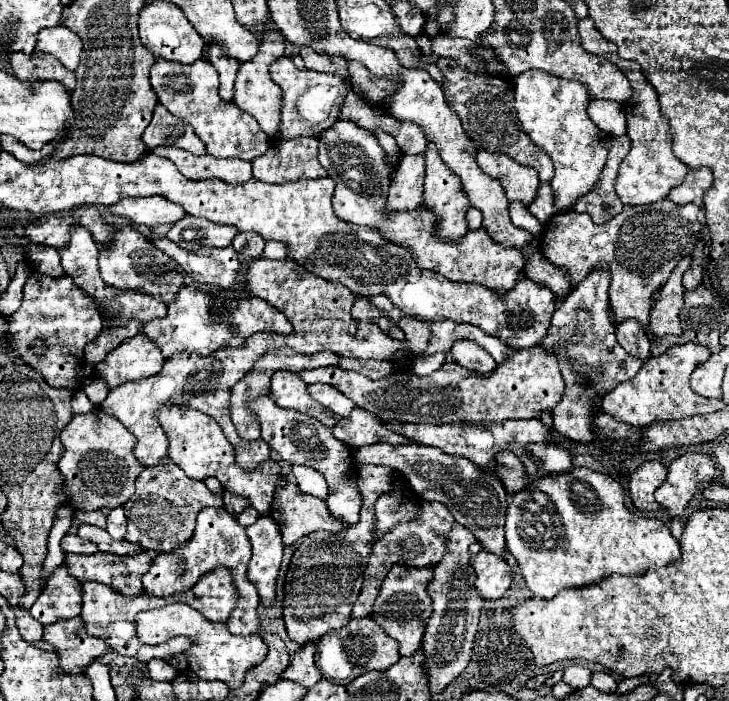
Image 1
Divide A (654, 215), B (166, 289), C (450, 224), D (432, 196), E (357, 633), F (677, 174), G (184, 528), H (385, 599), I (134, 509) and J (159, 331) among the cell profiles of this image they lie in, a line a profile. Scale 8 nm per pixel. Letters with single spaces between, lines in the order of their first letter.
A
B
C D
E
F
G I
H
J

